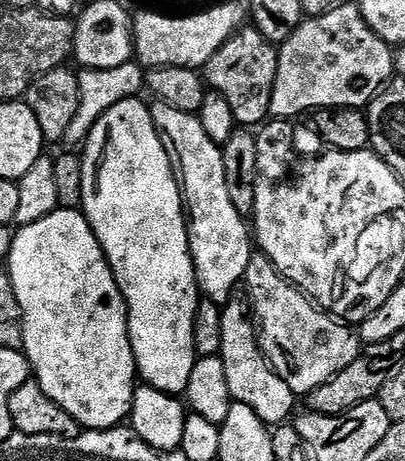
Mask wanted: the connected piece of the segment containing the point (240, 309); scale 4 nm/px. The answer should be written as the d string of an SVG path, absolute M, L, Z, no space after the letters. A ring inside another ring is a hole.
M234 297L224 304L221 312L223 321L223 345L220 357L223 369L227 369L227 385L231 385L231 393L236 402L247 405L267 425L281 425L289 414L294 414L293 406L299 403L298 396L273 371L273 367L261 351L259 331L251 318L251 307L244 298ZM242 299L242 300L241 300ZM293 411L293 412L292 412Z

